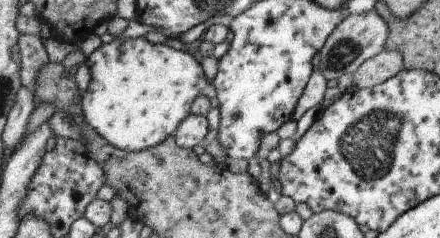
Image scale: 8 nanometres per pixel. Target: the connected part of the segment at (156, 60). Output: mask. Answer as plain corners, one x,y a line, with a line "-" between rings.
145,35
141,37
118,37
105,43
87,58
90,65
91,80
86,93
82,96
81,107
86,122
105,140
124,151
137,152
161,144
174,136
177,128
192,112
195,99
209,95
211,110
219,106
218,92
214,82
209,84
201,68
198,55
192,48
177,50
165,44
149,43

